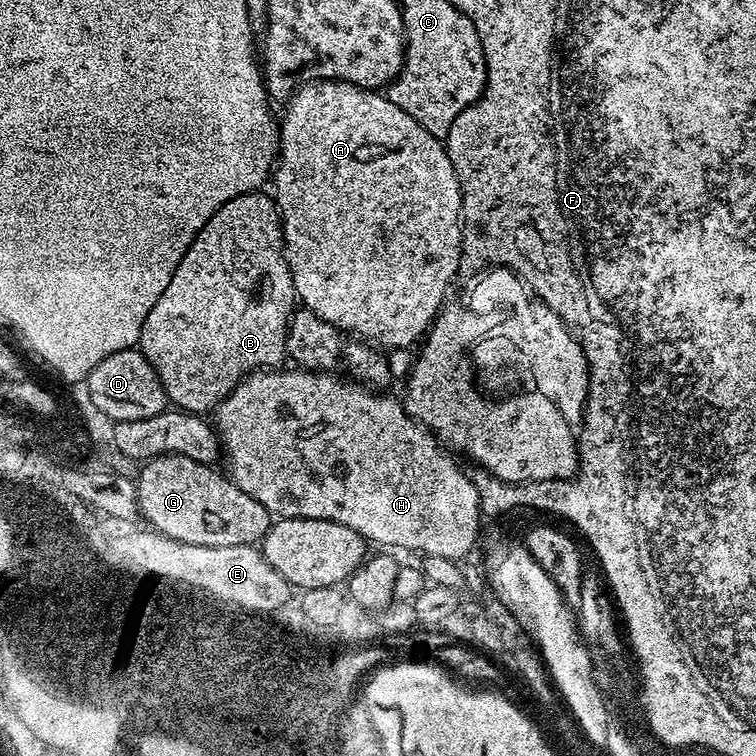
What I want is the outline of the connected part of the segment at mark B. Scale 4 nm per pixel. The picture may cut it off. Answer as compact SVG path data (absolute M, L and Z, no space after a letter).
M260 190L247 192L238 198L230 198L230 202L217 210L190 250L182 254L182 262L178 262L170 286L162 290L162 298L154 302L154 310L146 314L138 351L150 366L154 366L173 409L195 414L211 413L244 377L257 370L275 369L279 365L276 363L285 359L288 324L298 301L290 266L284 257L280 210L275 199L264 194Z

